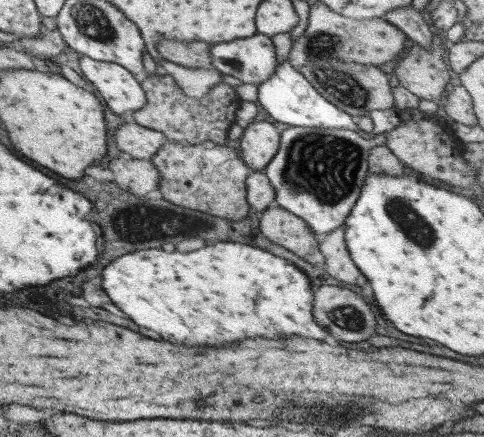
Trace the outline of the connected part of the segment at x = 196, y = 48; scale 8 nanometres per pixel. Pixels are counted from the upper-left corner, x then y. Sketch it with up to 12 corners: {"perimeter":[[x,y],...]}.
{"perimeter":[[160,41],[158,53],[184,67],[213,69],[210,43]]}

